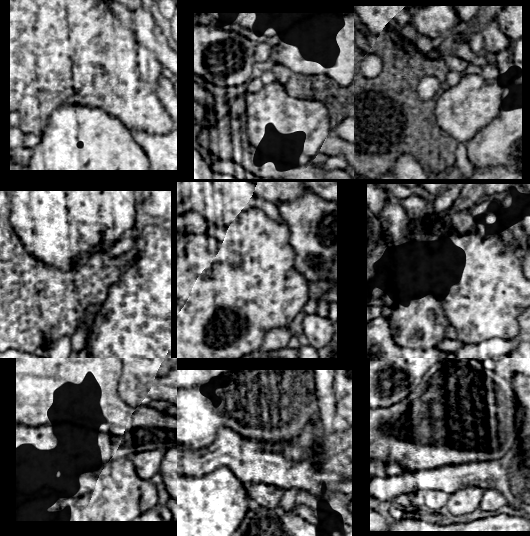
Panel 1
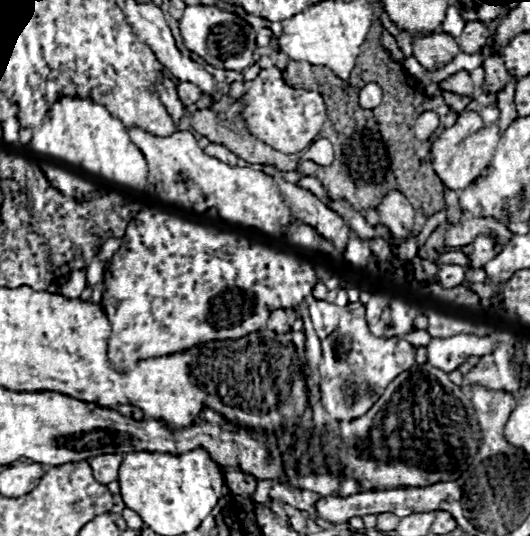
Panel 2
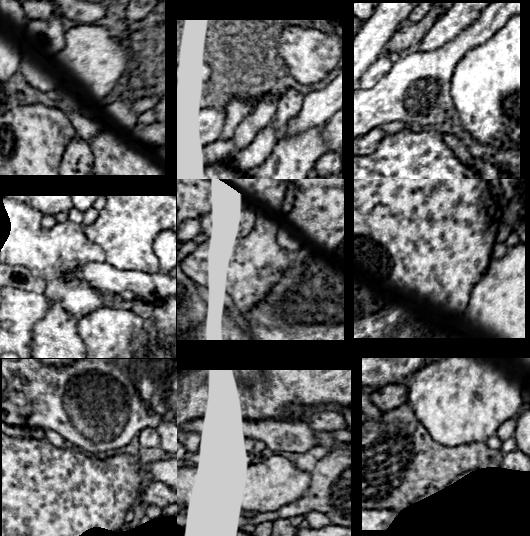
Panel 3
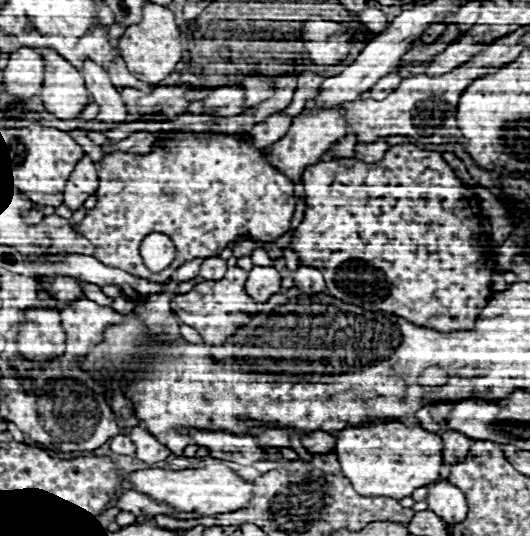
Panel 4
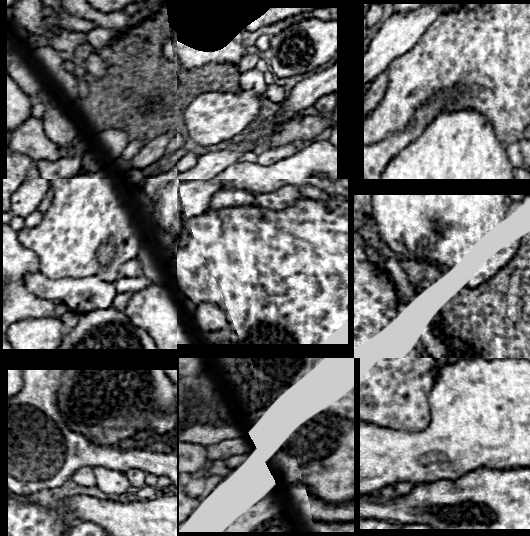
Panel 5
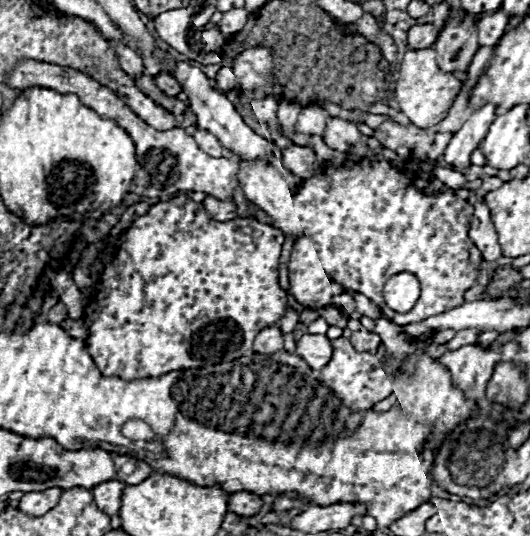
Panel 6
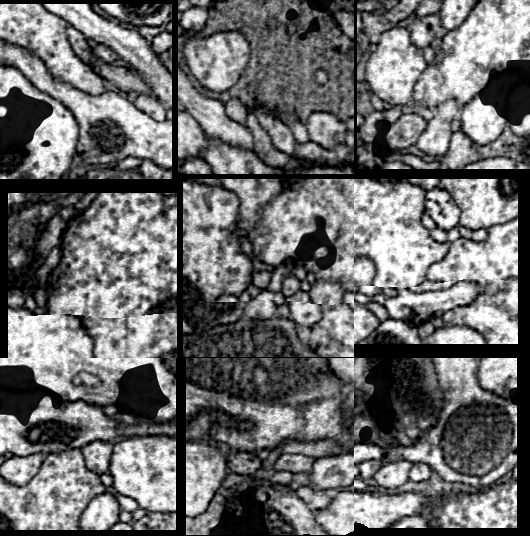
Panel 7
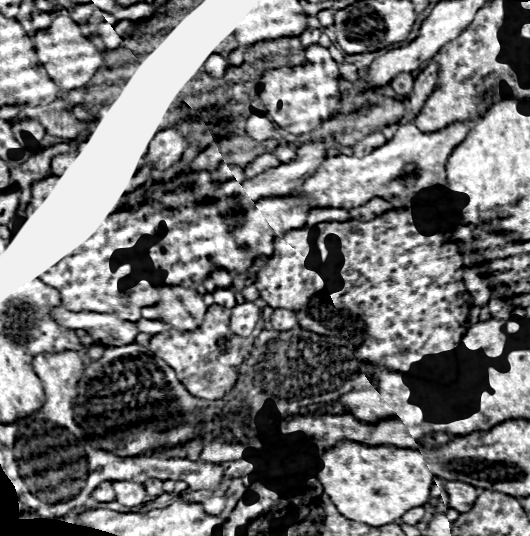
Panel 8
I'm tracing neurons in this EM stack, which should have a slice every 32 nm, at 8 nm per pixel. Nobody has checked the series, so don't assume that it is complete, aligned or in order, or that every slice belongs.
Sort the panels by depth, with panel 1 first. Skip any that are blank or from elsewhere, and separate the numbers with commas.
1, 2, 8, 5, 7, 3, 4, 6

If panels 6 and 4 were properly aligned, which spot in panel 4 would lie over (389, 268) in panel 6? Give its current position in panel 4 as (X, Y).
(171, 228)

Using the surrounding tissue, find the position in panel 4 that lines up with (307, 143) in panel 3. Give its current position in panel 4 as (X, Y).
(323, 127)

